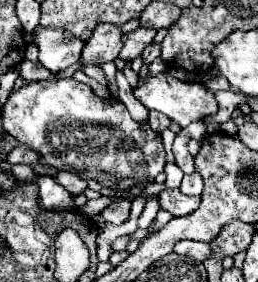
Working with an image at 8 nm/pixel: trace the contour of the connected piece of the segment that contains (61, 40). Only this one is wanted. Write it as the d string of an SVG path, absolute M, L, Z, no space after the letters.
M37 26L35 44L39 46L39 62L53 74L73 66L79 60L83 42L65 30L51 30Z

